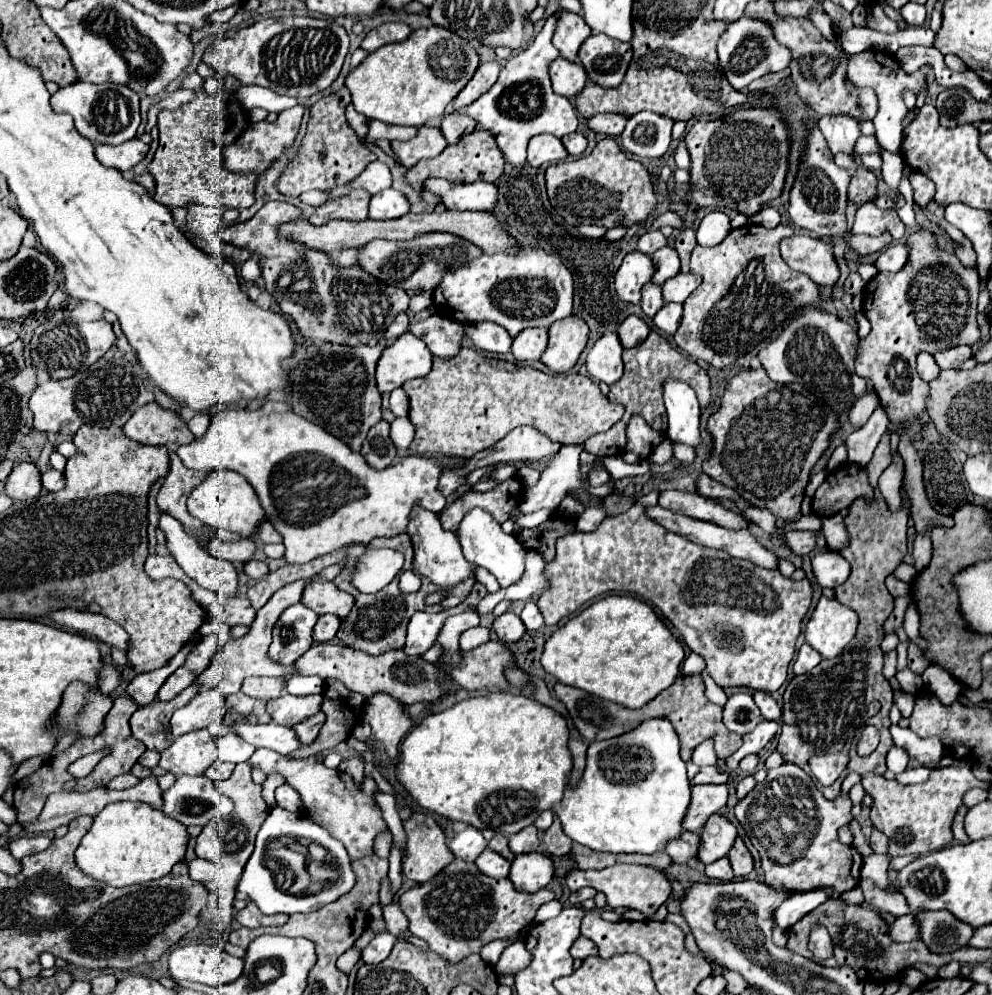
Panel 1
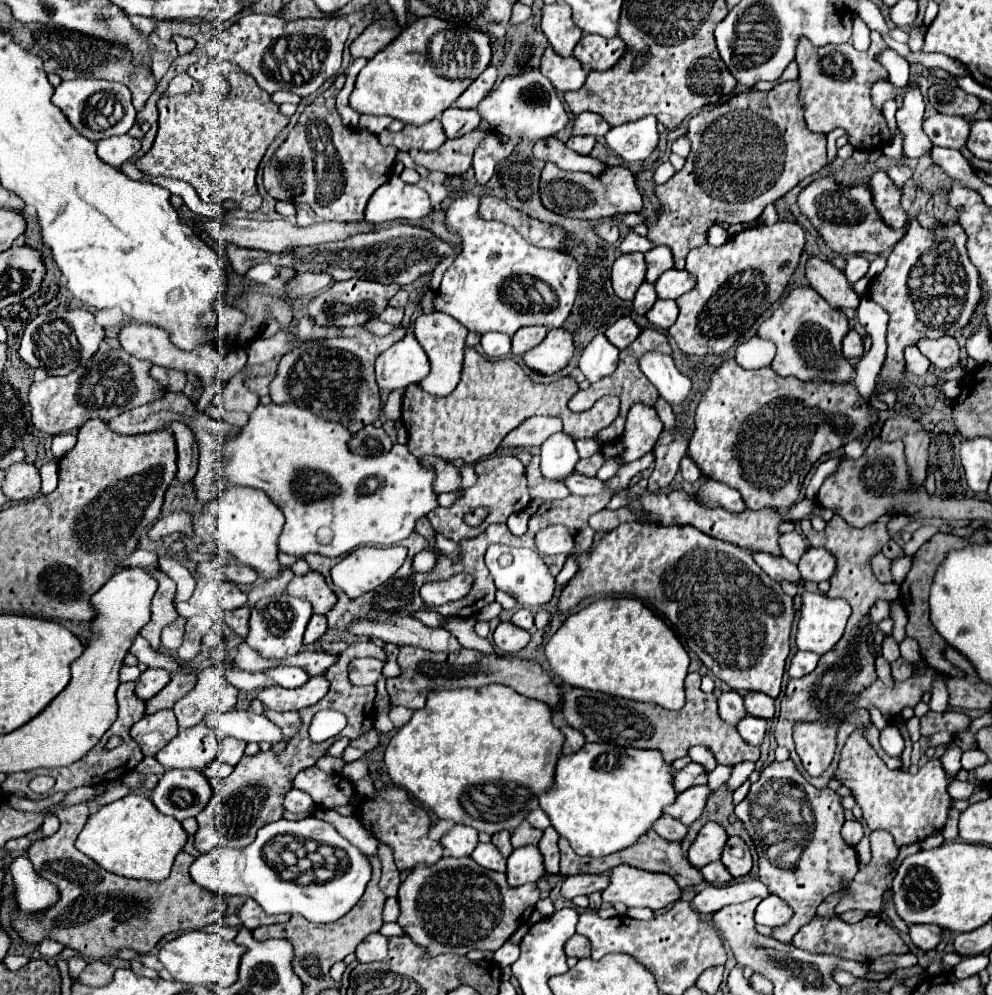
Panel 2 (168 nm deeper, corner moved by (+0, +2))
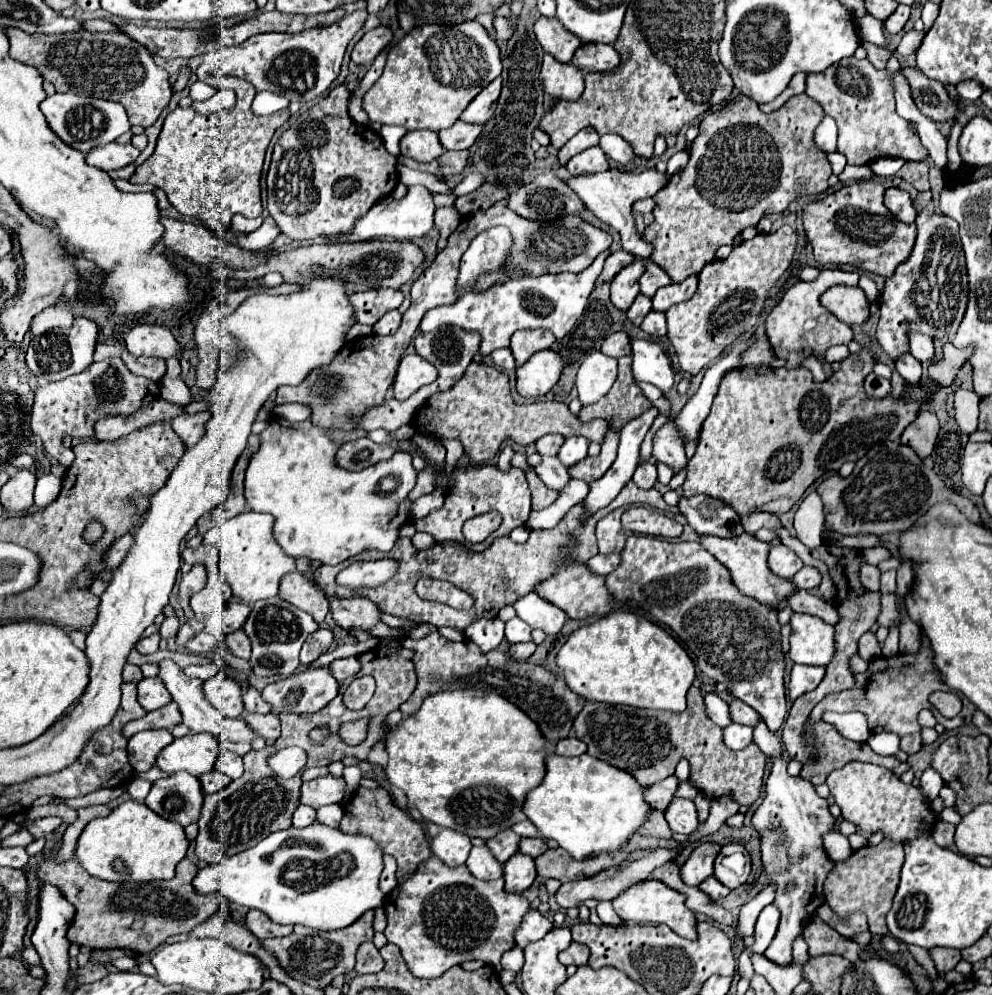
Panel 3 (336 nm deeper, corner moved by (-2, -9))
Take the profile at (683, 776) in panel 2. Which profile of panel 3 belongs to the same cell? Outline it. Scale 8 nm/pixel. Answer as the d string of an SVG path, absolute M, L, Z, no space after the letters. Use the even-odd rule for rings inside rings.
M671 776L671 778L667 778L667 780L661 780L661 782L653 784L653 786L645 792L645 800L647 800L653 808L657 808L657 810L665 810L665 808L669 806L669 802L673 800L677 788L679 788L677 776Z

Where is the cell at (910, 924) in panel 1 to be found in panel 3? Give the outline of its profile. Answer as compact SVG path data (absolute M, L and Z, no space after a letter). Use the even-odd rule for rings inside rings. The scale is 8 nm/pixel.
M931 948L929 956L935 962L937 972L949 972L961 960L961 952L955 948Z

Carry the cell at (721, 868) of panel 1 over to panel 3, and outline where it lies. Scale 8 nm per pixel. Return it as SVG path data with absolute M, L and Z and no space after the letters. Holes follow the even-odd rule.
M711 876L711 878L707 878L707 880L703 880L701 884L699 884L699 888L703 890L703 892L707 892L713 900L719 900L719 898L725 898L731 890L727 888L727 886L723 886L715 876Z

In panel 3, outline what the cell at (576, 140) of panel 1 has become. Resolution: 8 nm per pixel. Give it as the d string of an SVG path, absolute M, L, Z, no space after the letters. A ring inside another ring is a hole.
M595 146L595 148L587 148L583 150L581 154L575 154L569 162L567 162L567 170L569 174L583 174L583 172L603 172L607 170L609 164L607 164L607 158L605 158L605 152Z

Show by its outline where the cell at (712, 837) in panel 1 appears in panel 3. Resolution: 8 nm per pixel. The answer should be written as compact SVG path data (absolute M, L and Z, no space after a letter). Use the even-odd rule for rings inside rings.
M703 842L701 846L697 846L689 860L681 866L681 878L683 882L687 882L689 886L699 886L705 878L713 876L713 862L719 854L721 846L715 842Z

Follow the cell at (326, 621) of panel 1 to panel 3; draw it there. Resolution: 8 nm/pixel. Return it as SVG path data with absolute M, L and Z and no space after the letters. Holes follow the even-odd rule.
M319 628L317 632L313 632L301 648L301 664L309 666L313 660L317 660L321 654L325 654L331 648L331 642L333 642L333 632L331 630Z

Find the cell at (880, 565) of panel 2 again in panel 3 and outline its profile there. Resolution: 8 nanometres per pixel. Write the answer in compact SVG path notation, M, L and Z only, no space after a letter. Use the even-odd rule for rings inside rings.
M865 564L861 568L861 582L869 590L879 590L879 580L881 580L881 570L877 566Z

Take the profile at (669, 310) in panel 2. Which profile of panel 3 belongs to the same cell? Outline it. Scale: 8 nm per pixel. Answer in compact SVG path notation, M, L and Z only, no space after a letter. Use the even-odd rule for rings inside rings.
M649 312L641 324L641 330L647 332L649 336L653 338L663 338L667 334L667 320L665 320L665 314L661 312Z

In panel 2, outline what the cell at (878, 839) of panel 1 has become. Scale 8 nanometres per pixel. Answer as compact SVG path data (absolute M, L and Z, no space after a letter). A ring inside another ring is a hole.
M873 831L871 833L871 861L867 865L861 863L855 879L843 887L845 893L841 895L841 901L837 903L835 913L841 915L845 911L859 909L859 911L865 911L869 915L879 915L885 907L885 893L891 889L891 881L897 873L897 869L895 869L897 853L899 853L899 847L895 845L893 837L887 831Z

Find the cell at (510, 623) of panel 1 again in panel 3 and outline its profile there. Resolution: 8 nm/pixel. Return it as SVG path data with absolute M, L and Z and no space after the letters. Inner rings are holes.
M523 642L523 644L511 644L509 646L509 656L513 660L527 660L533 652L535 652L535 644L533 642Z

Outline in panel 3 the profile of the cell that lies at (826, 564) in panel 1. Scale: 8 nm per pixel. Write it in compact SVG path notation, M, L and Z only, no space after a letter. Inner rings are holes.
M803 566L795 574L793 582L795 582L795 586L799 586L803 590L813 590L813 588L817 588L821 584L821 572L817 568L813 568L813 566Z

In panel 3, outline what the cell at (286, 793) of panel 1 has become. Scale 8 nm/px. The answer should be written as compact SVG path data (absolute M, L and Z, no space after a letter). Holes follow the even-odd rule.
M299 804L295 814L293 814L293 826L295 828L305 828L305 826L309 826L313 822L315 822L315 810L311 806Z

